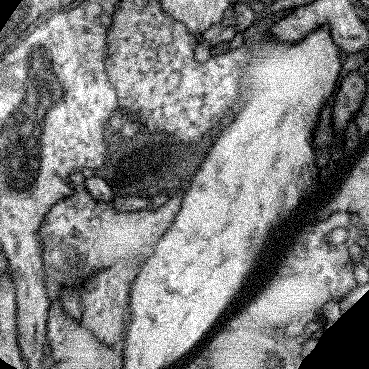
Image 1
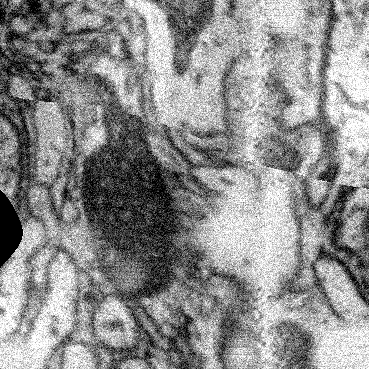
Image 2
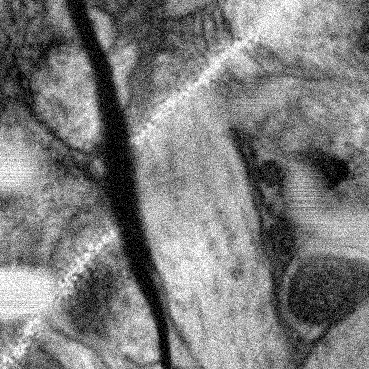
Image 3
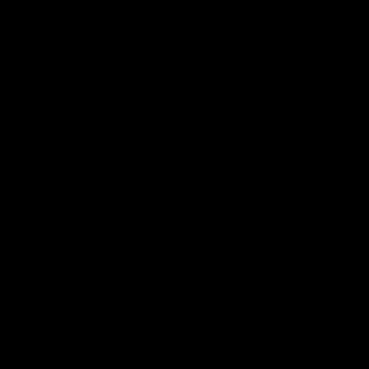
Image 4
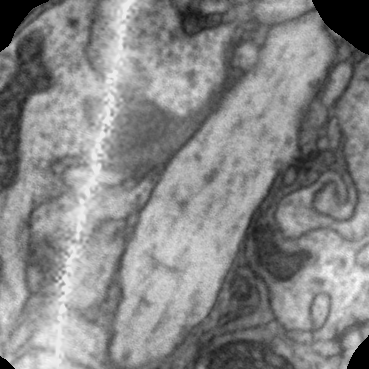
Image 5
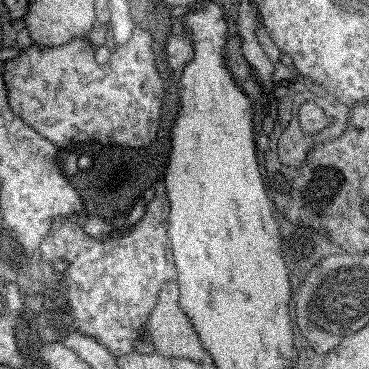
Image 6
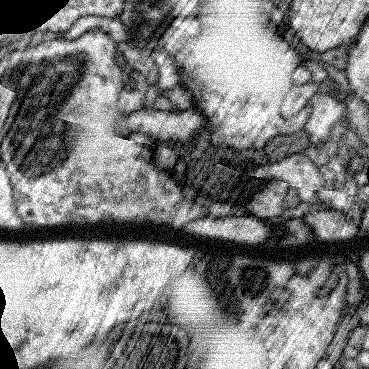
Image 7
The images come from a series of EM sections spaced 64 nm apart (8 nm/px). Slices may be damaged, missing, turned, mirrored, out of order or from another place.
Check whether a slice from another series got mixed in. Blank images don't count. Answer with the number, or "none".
2

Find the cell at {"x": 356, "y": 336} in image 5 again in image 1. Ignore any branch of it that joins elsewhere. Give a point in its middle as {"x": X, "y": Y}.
{"x": 331, "y": 312}

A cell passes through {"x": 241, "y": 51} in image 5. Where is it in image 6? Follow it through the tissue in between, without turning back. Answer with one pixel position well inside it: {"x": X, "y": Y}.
{"x": 180, "y": 51}

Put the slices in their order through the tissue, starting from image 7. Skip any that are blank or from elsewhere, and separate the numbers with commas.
7, 3, 6, 1, 5

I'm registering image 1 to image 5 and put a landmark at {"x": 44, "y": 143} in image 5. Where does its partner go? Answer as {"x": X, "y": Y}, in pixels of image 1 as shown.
{"x": 64, "y": 157}

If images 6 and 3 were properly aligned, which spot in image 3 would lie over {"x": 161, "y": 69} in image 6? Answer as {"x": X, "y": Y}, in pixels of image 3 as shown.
{"x": 134, "y": 82}

